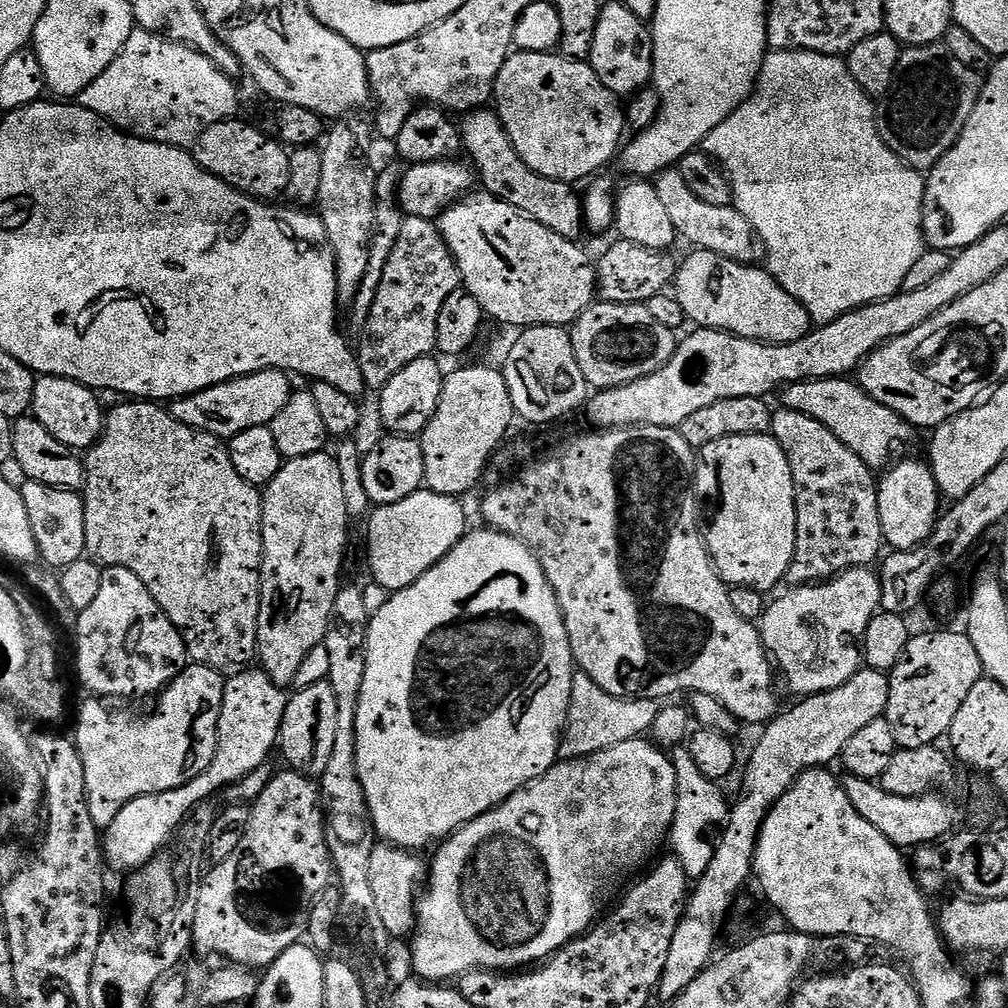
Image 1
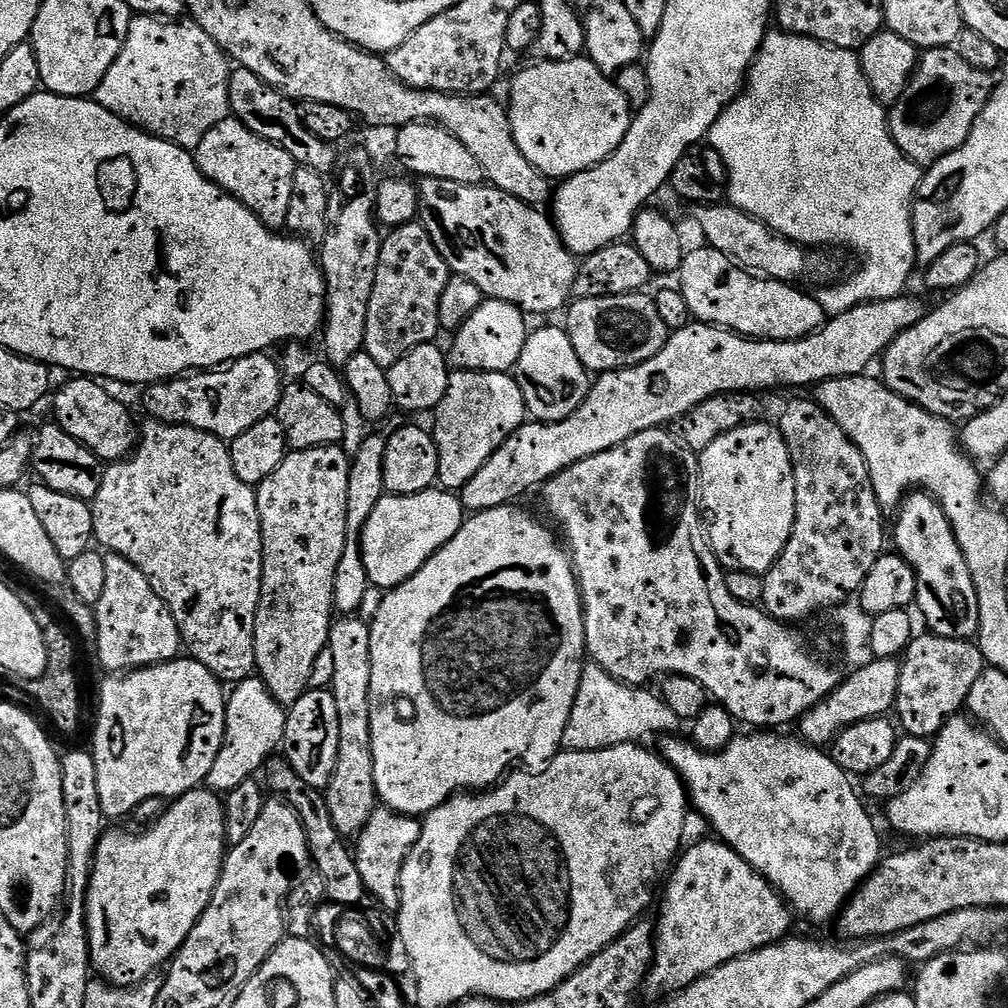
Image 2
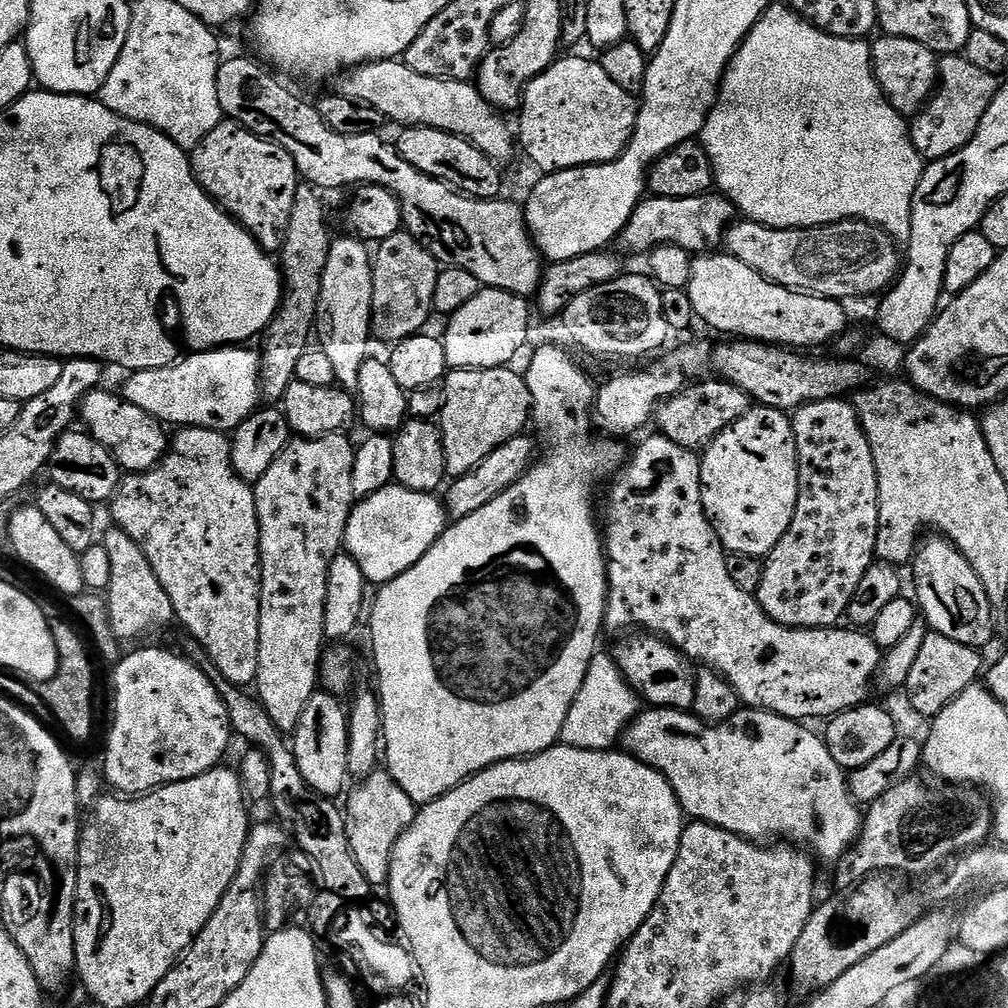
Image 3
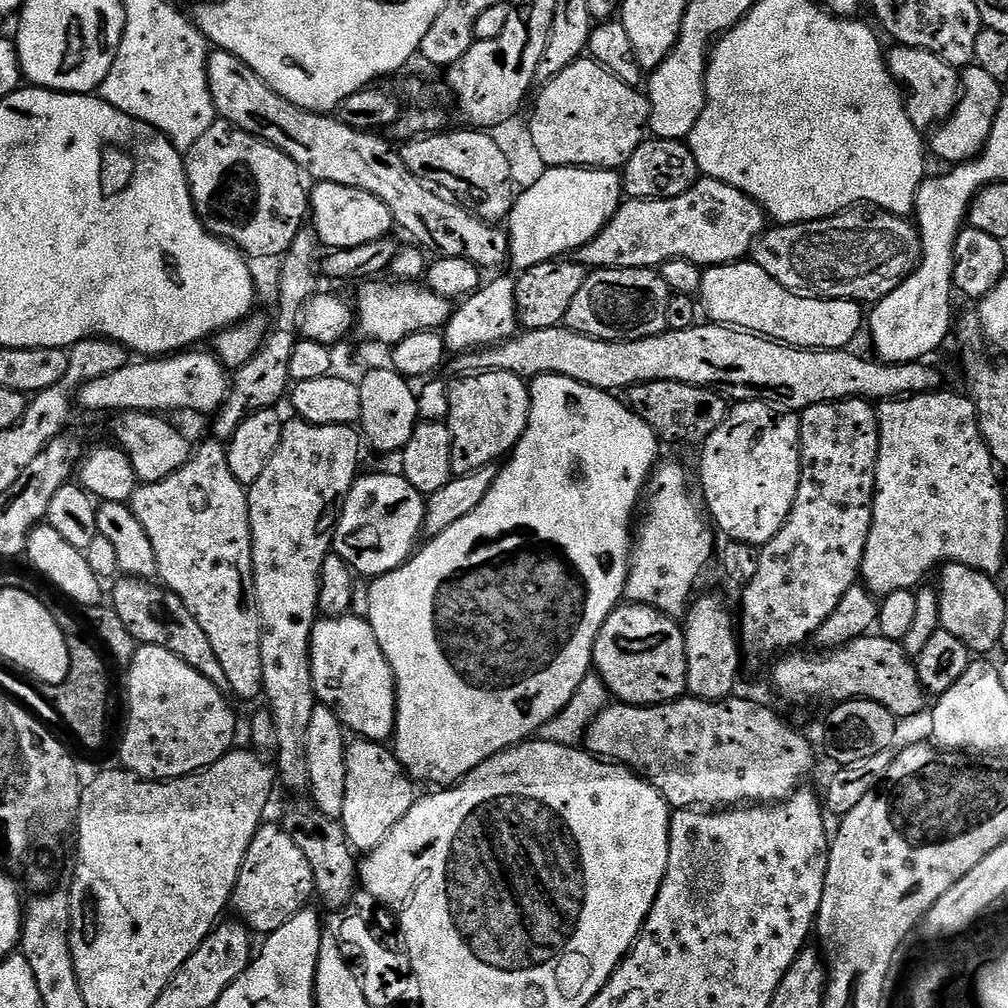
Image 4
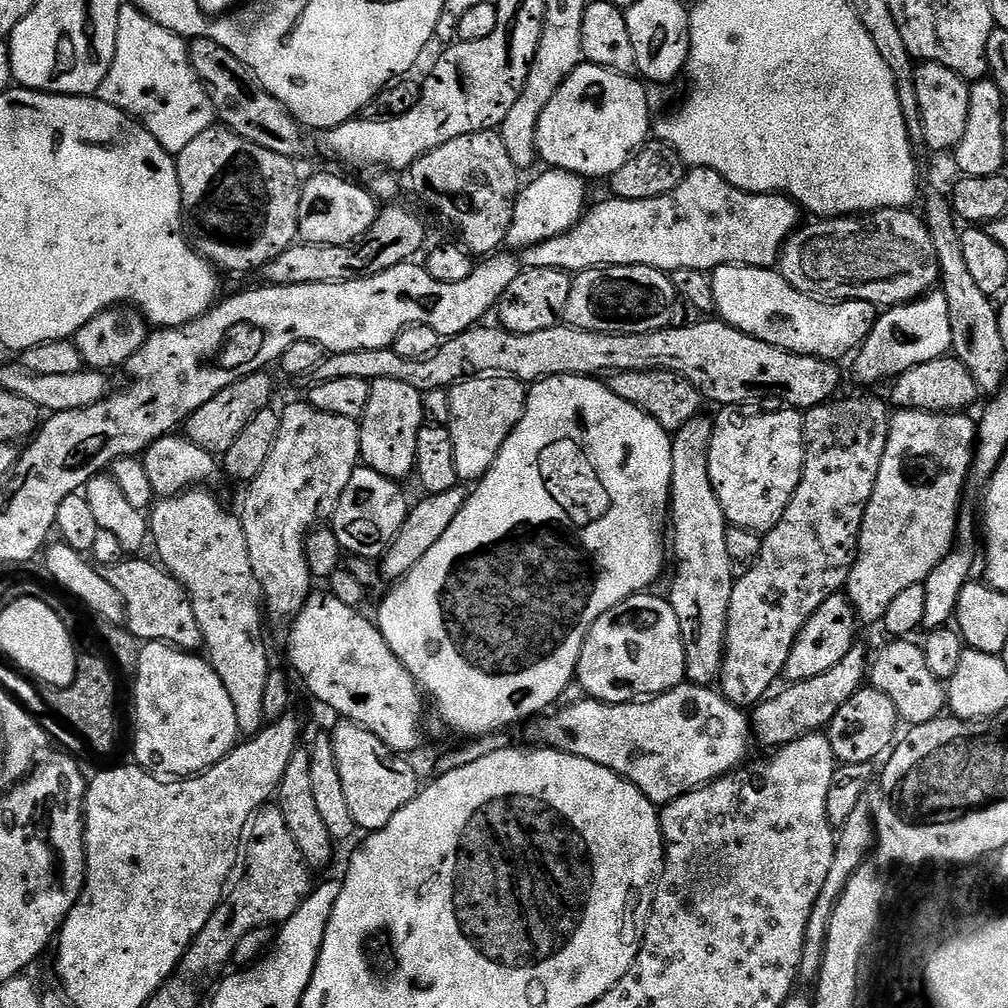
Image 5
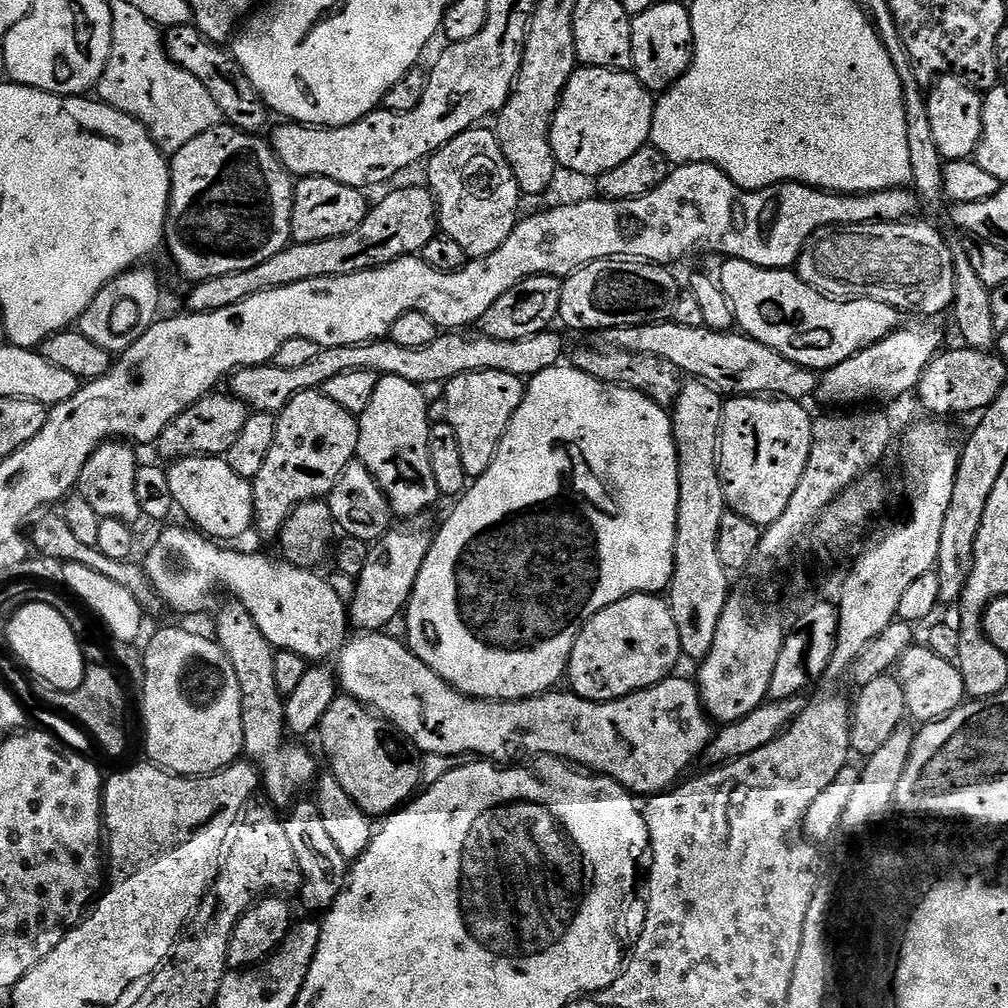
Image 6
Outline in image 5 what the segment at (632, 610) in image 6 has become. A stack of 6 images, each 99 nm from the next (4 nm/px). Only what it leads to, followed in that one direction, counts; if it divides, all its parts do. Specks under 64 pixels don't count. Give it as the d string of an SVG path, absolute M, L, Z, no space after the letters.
M637 594L614 606L586 634L575 679L593 700L631 704L641 698L663 696L685 683L686 654L678 614L663 595Z

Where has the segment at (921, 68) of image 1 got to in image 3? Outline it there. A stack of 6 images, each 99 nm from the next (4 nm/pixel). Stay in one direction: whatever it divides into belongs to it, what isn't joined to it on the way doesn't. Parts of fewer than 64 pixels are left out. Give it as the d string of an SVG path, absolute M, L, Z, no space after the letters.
M948 54L939 61L938 87L920 115L911 121L912 141L926 162L941 160L966 146L978 130L978 122L990 110L998 87L997 77L974 66L963 54Z

